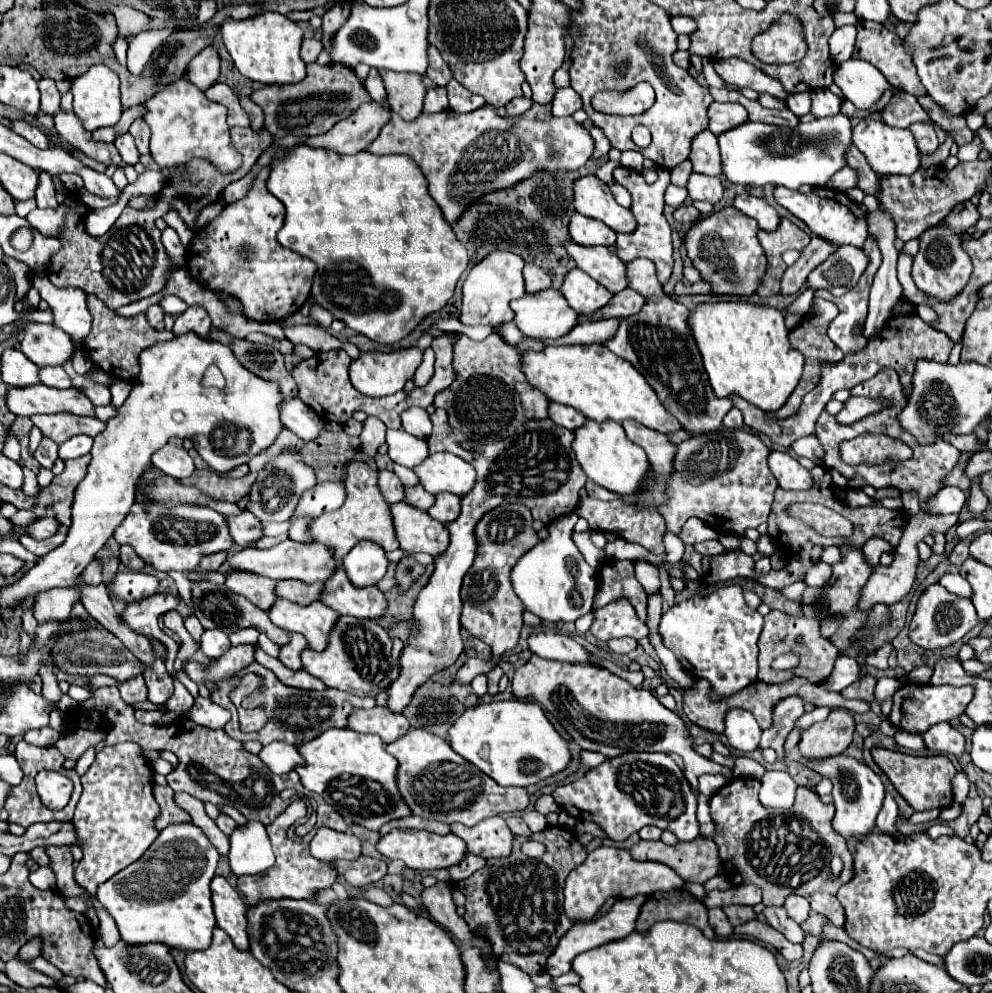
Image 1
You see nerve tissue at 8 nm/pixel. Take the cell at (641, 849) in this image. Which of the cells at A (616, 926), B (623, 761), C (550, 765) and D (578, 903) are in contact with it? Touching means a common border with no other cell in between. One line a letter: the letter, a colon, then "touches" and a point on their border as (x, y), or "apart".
A: apart
B: touches (689, 841)
C: apart
D: touches (658, 862)

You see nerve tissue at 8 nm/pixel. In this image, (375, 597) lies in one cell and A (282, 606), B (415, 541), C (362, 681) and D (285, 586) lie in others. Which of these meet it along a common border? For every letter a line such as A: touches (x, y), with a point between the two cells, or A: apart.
A: touches (330, 607)
B: apart
C: touches (358, 618)
D: touches (322, 591)

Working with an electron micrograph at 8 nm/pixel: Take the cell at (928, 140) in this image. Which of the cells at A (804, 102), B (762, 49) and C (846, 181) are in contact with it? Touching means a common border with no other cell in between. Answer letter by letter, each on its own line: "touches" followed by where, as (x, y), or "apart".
A: apart
B: apart
C: apart

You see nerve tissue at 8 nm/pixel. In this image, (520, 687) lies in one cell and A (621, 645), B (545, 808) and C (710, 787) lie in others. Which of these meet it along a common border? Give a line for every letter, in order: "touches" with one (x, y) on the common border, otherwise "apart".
A: apart
B: apart
C: touches (710, 773)

